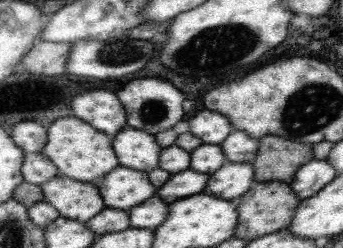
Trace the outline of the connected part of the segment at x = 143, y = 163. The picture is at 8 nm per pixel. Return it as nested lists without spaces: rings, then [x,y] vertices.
[[[125,127],[113,137],[113,149],[119,163],[137,171],[151,171],[159,167],[159,151],[155,137],[133,127]]]

